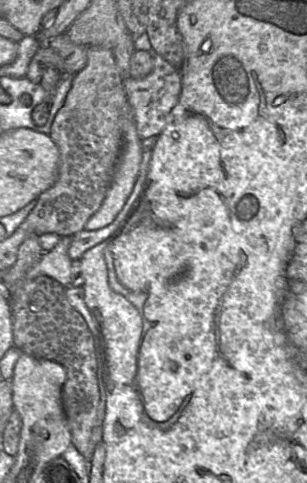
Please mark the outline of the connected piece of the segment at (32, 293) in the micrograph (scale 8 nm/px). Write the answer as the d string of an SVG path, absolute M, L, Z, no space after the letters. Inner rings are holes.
M49 276L24 278L15 286L6 286L10 291L13 344L22 353L46 359L62 365L66 380L62 387L62 404L71 432L72 445L88 462L95 446L92 439L98 406L99 386L94 338L81 316L66 298L66 288Z

